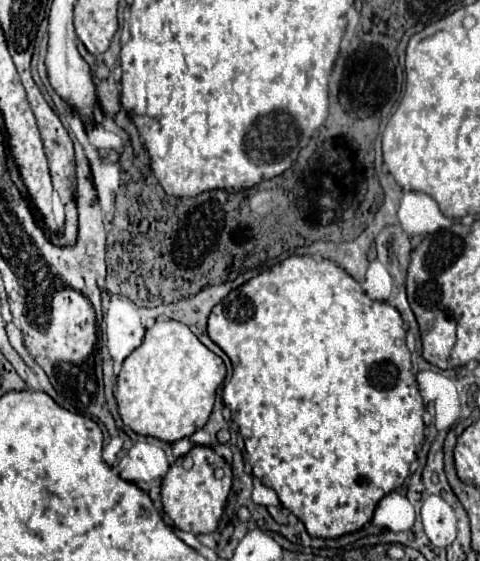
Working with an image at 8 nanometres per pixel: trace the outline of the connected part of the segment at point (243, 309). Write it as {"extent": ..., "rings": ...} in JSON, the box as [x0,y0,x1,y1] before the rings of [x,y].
{"extent":[209,256,425,538],"rings":[[[289,256],[283,262],[271,266],[267,272],[251,278],[243,286],[231,290],[209,316],[209,338],[229,356],[233,364],[233,376],[223,386],[223,402],[235,414],[235,422],[239,424],[239,432],[245,440],[245,450],[249,454],[249,464],[253,466],[253,476],[261,480],[261,484],[273,488],[281,500],[281,504],[295,514],[307,528],[309,536],[317,538],[339,538],[343,534],[355,532],[373,520],[373,512],[379,500],[403,486],[409,476],[409,466],[417,458],[419,446],[425,438],[423,430],[423,400],[417,388],[415,372],[411,366],[411,354],[405,346],[405,328],[403,318],[397,308],[387,302],[371,300],[361,284],[349,276],[341,266],[333,260],[315,258],[315,256]]]}

